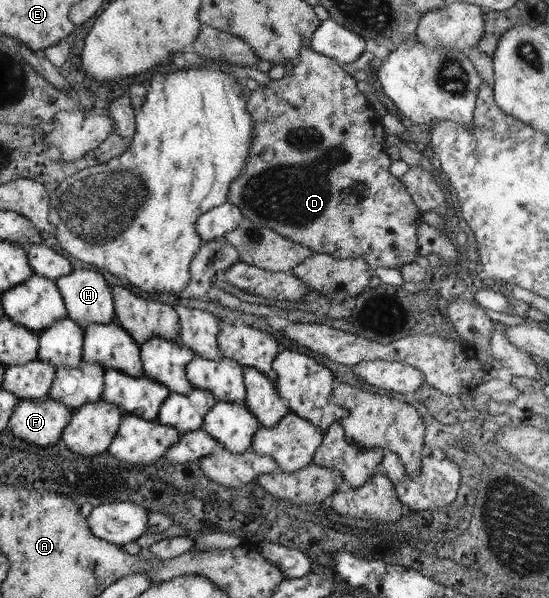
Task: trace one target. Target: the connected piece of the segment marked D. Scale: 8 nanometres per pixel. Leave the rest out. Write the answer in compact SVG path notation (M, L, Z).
M311 47L302 48L299 60L294 64L294 73L280 80L271 80L268 87L258 86L255 91L248 93L247 110L255 124L252 128L252 137L240 175L231 183L228 190L227 201L234 204L243 213L244 218L252 220L254 225L263 225L272 228L286 239L301 246L309 247L314 254L330 254L331 256L346 258L361 258L370 267L371 273L376 268L399 268L415 261L418 253L417 223L420 221L420 213L412 203L411 197L399 178L394 177L389 170L392 160L386 152L385 138L387 133L383 126L383 116L369 103L366 96L358 90L357 80L345 73L340 64L333 59L317 54Z

